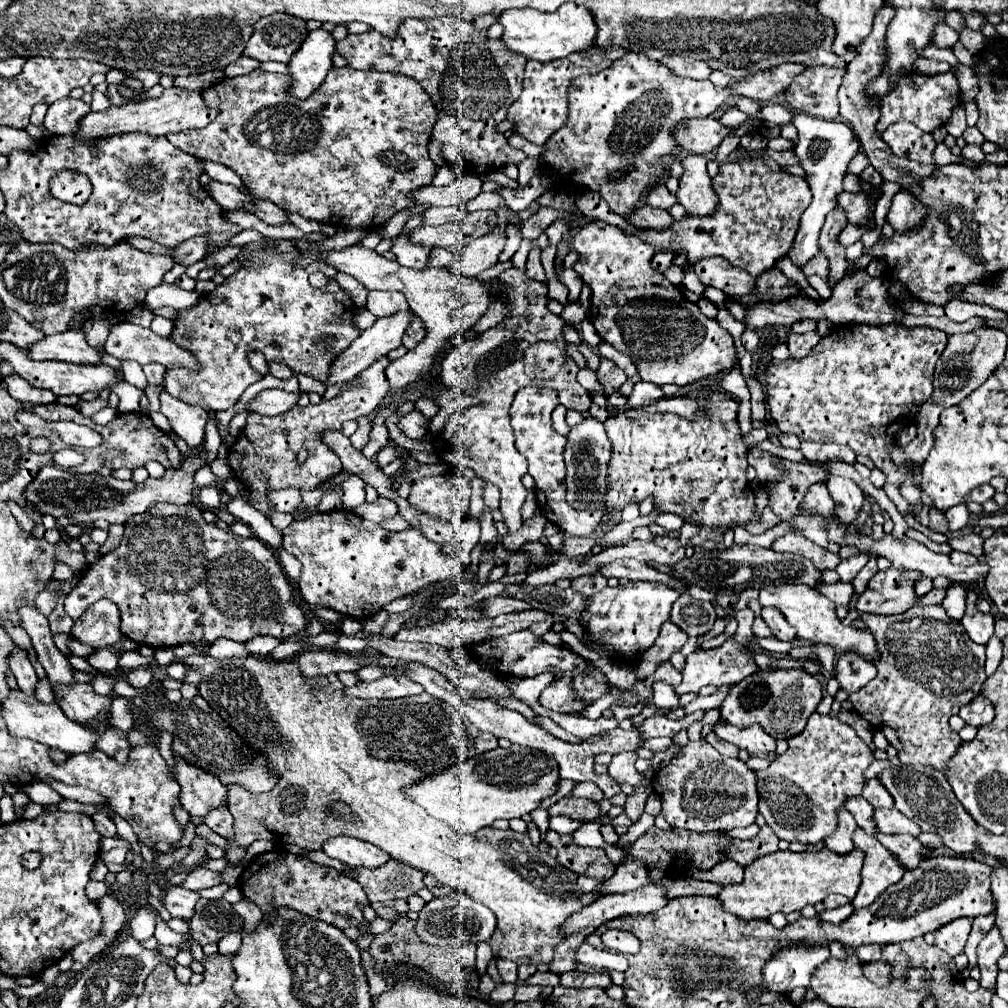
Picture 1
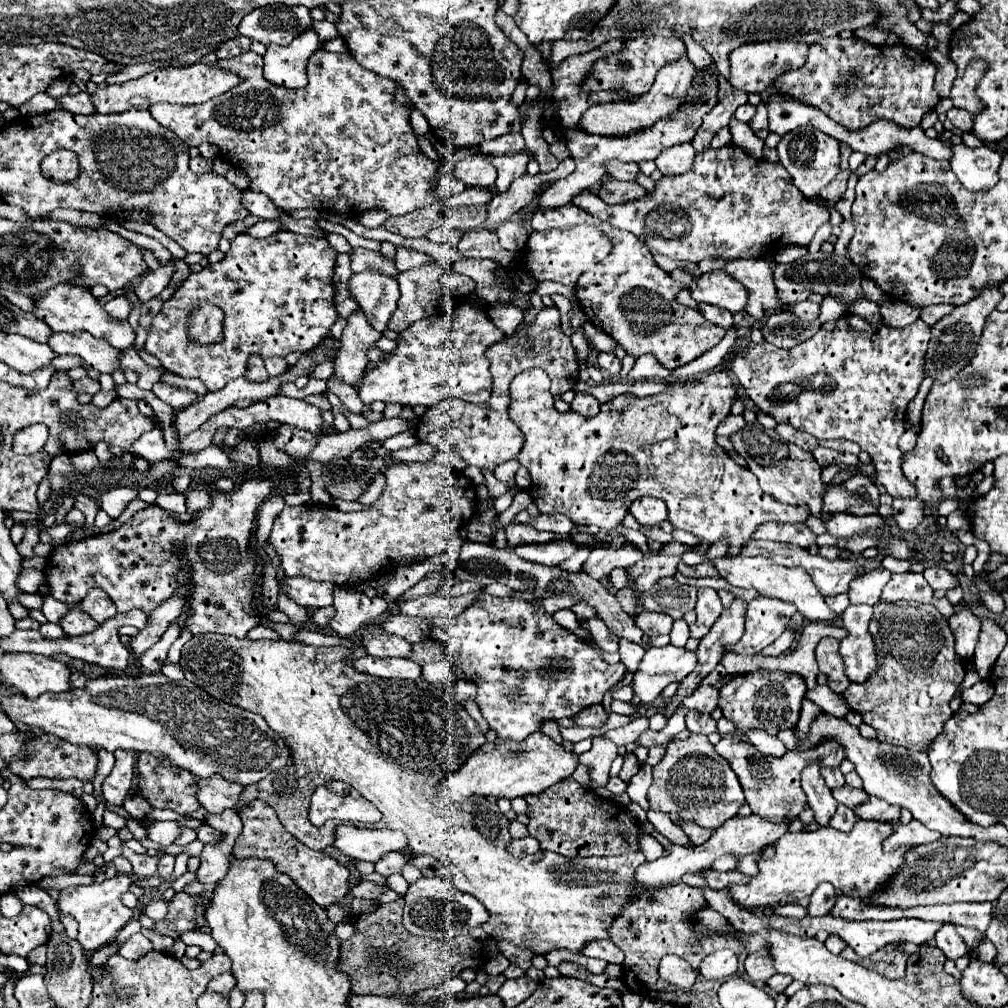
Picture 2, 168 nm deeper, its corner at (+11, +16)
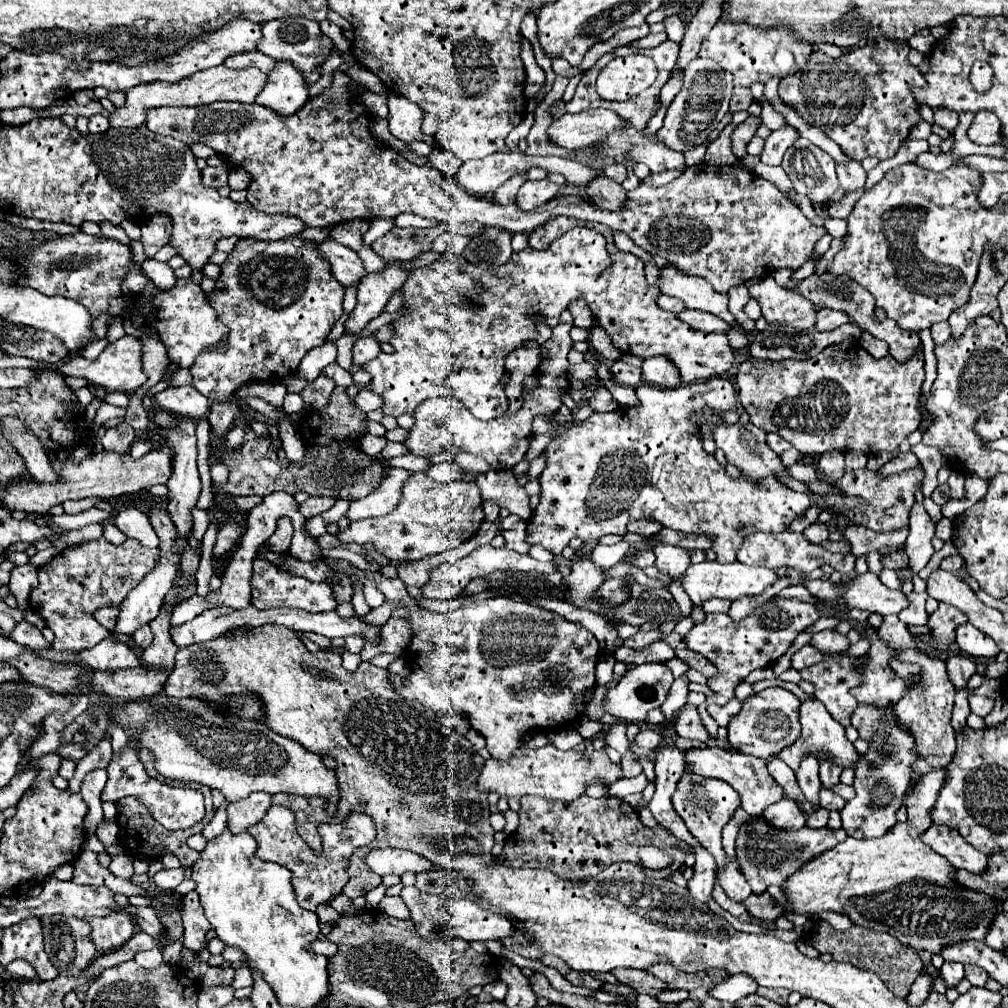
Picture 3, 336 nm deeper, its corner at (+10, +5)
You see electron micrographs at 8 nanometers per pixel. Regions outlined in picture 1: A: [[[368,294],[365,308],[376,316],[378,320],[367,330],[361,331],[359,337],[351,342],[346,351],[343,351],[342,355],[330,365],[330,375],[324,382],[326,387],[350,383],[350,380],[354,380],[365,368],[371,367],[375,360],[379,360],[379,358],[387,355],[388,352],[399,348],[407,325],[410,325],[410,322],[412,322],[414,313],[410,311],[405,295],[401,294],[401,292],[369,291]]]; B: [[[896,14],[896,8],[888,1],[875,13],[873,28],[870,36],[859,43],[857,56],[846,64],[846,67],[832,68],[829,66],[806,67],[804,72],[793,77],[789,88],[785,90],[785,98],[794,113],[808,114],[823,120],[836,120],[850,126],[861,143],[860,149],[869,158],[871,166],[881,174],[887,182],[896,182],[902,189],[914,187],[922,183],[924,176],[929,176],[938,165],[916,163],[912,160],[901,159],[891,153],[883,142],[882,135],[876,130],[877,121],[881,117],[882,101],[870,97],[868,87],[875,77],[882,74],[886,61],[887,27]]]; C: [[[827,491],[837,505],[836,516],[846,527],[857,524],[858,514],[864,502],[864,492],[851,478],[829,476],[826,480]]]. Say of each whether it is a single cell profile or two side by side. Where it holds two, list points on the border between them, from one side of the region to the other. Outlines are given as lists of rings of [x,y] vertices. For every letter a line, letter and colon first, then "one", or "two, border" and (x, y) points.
A: two, border (409, 310), (399, 310), (392, 315), (378, 318)
B: two, border (846, 67), (837, 91), (839, 118)
C: one

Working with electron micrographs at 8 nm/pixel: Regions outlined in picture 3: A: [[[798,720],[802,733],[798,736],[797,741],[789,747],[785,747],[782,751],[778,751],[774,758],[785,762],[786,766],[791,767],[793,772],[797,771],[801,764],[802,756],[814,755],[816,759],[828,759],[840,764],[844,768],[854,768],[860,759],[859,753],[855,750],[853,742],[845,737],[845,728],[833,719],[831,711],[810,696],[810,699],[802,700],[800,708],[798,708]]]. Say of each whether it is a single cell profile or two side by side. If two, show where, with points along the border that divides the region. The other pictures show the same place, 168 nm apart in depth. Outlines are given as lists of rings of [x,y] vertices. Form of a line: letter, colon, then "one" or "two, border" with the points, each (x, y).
A: one

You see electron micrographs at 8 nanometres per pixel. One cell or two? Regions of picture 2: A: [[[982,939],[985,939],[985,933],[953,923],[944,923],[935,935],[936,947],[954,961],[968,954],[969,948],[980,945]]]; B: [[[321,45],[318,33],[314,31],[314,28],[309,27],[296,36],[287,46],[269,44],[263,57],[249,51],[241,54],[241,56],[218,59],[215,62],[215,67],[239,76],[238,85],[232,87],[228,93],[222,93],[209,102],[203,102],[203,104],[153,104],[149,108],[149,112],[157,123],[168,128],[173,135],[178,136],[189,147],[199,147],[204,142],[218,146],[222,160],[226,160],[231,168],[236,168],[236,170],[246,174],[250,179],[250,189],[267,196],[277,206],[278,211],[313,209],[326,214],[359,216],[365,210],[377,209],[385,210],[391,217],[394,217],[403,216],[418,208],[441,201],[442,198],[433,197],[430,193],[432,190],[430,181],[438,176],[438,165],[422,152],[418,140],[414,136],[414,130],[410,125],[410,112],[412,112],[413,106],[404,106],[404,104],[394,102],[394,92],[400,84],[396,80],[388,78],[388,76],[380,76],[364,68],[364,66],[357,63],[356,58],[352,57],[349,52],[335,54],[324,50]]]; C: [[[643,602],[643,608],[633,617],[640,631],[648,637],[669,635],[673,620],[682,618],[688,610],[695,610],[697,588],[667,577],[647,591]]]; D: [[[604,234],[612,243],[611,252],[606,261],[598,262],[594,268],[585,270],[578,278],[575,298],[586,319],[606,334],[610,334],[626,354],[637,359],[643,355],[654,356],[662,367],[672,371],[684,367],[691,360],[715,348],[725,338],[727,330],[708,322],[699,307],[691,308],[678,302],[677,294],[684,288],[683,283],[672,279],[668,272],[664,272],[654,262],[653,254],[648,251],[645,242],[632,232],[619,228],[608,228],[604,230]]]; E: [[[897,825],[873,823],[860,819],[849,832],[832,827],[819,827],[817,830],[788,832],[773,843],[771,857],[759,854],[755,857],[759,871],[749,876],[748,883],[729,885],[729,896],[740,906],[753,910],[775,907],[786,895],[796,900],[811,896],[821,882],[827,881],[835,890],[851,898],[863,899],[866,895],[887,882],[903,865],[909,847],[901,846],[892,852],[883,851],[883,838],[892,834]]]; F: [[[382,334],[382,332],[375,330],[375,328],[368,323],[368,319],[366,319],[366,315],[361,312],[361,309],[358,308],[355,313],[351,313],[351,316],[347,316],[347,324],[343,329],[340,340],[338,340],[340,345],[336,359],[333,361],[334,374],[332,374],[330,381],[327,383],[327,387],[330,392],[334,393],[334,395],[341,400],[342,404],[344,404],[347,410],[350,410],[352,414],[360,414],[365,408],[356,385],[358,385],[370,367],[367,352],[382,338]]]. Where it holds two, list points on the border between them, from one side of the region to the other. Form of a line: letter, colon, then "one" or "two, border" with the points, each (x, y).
A: two, border (956, 925), (956, 931), (969, 947)
B: two, border (321, 47), (308, 59), (307, 83), (298, 88), (270, 82), (262, 74), (263, 57)
C: two, border (642, 608), (667, 613), (673, 619)
D: one
E: one
F: two, border (330, 381), (339, 380), (355, 386)

